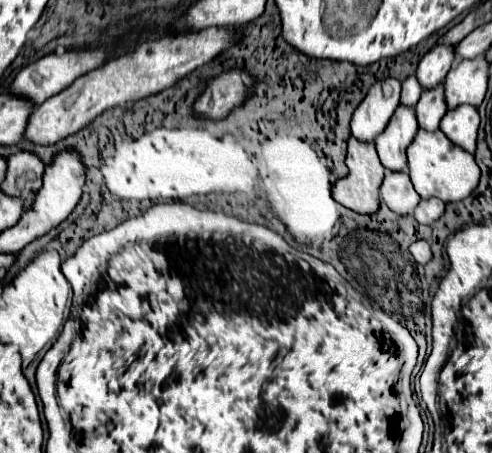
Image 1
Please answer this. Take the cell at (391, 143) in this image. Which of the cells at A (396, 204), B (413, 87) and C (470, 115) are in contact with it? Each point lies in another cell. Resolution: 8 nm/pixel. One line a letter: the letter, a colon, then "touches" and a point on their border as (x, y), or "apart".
A: touches (397, 170)
B: touches (407, 105)
C: apart

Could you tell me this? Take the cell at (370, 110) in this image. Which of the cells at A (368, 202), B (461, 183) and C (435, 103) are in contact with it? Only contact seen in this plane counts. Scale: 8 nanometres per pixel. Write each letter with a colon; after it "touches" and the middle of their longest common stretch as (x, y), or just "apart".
A: touches (360, 140)
B: apart
C: apart

